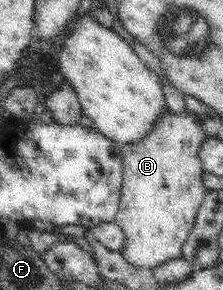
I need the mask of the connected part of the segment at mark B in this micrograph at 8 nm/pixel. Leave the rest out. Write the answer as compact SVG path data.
M187 111L185 114L173 116L168 112L156 124L148 138L138 144L120 144L122 157L123 188L121 191L119 210L114 217L116 224L122 229L125 243L121 248L124 260L136 268L154 271L168 260L182 257L182 246L192 230L207 190L202 185L202 165L198 151L205 134L200 127L196 114Z

